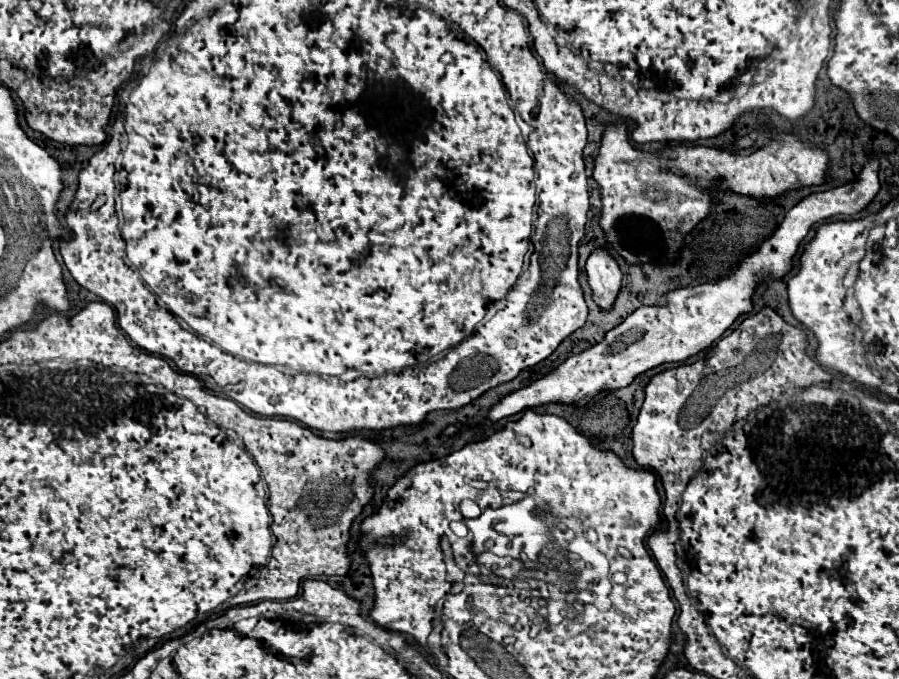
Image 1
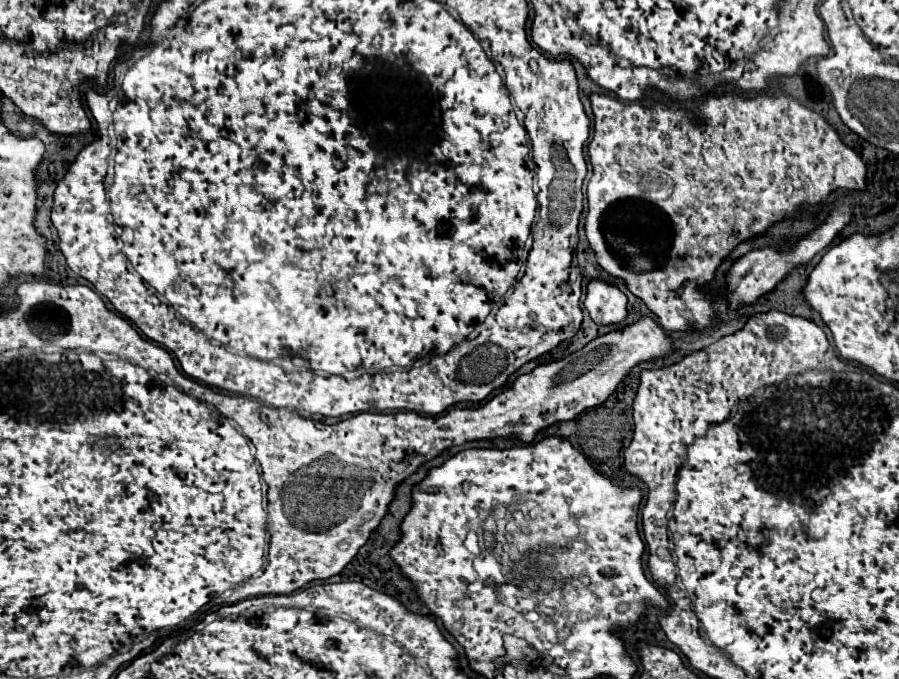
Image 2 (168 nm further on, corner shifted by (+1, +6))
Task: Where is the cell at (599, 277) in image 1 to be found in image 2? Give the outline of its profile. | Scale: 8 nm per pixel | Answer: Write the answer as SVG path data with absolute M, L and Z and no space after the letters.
M593 280L587 286L585 308L593 322L601 326L619 324L627 318L627 296L603 280Z

